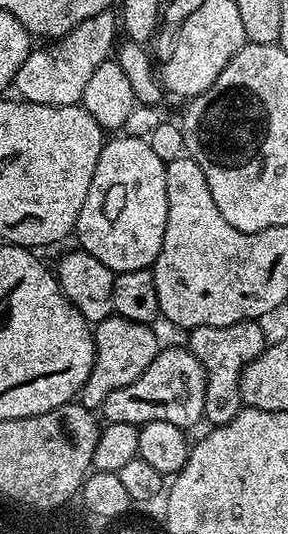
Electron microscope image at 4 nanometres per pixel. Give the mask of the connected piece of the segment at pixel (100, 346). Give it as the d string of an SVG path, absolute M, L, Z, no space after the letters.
M114 313L105 321L94 324L95 360L85 385L79 390L78 402L84 407L99 409L113 389L125 389L125 385L133 385L133 381L137 381L137 377L141 377L141 373L145 373L145 369L149 369L149 365L153 365L159 356L161 342L155 336L155 329L154 326L129 321Z

